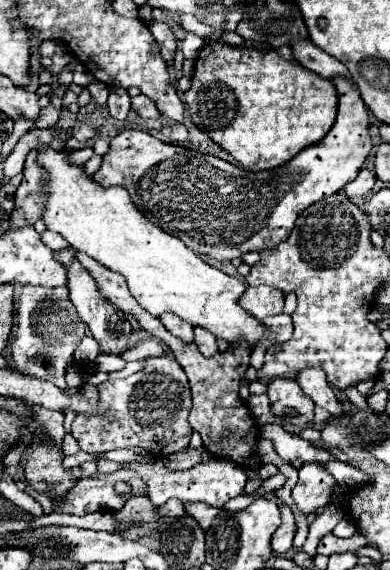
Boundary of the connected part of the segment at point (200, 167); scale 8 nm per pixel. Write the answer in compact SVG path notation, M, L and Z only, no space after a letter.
M335 79L333 83L339 93L335 125L319 143L305 147L299 155L295 155L289 163L281 167L253 173L213 155L203 155L179 145L161 143L147 131L123 131L111 139L109 153L103 155L103 163L93 175L93 179L97 179L97 183L103 187L125 187L137 209L151 223L179 237L195 253L203 253L219 261L229 261L233 257L241 257L247 251L265 251L267 247L273 247L285 241L285 237L289 237L303 209L333 193L339 193L345 183L353 181L363 167L363 161L371 153L373 141L369 137L369 111L359 95L357 85L349 79Z

